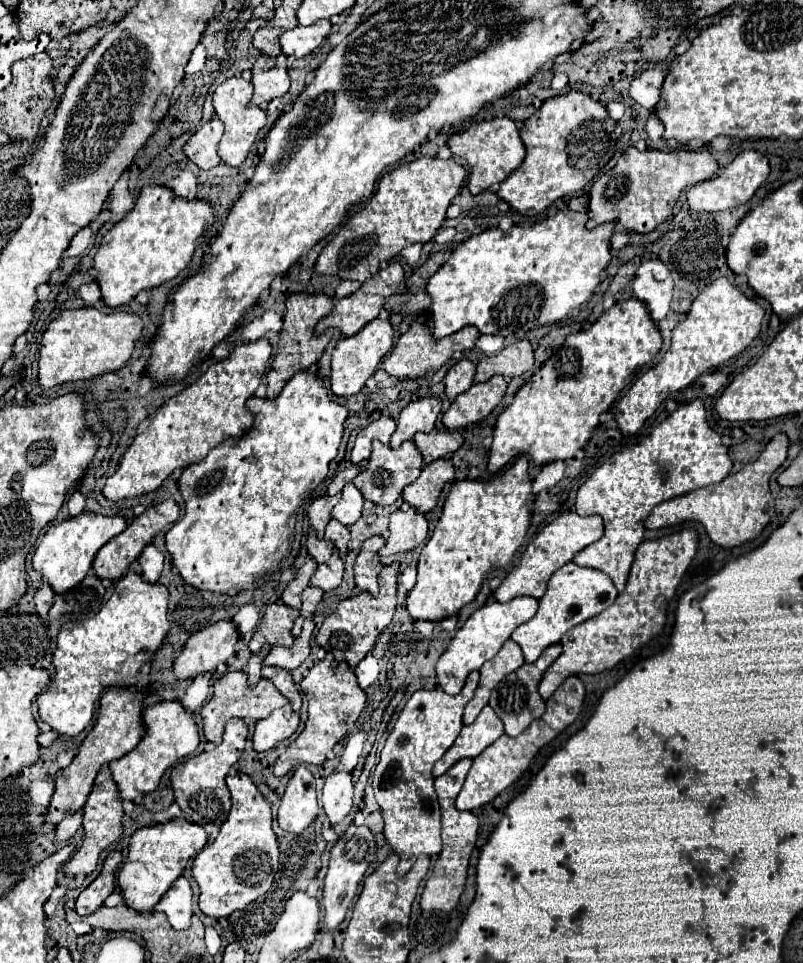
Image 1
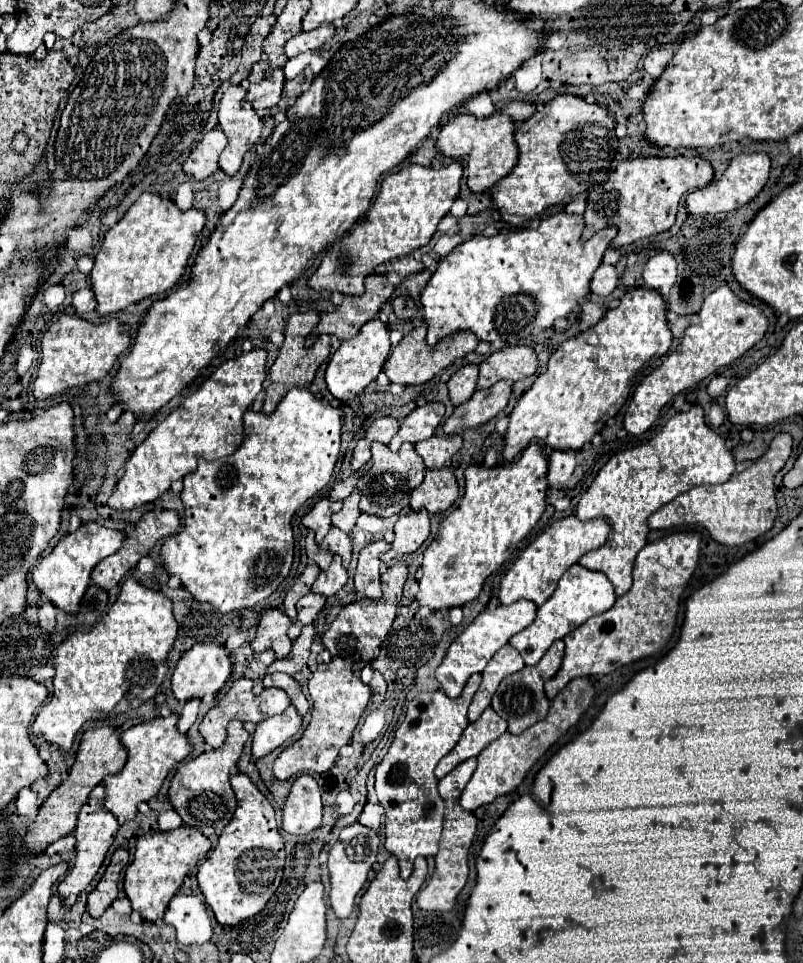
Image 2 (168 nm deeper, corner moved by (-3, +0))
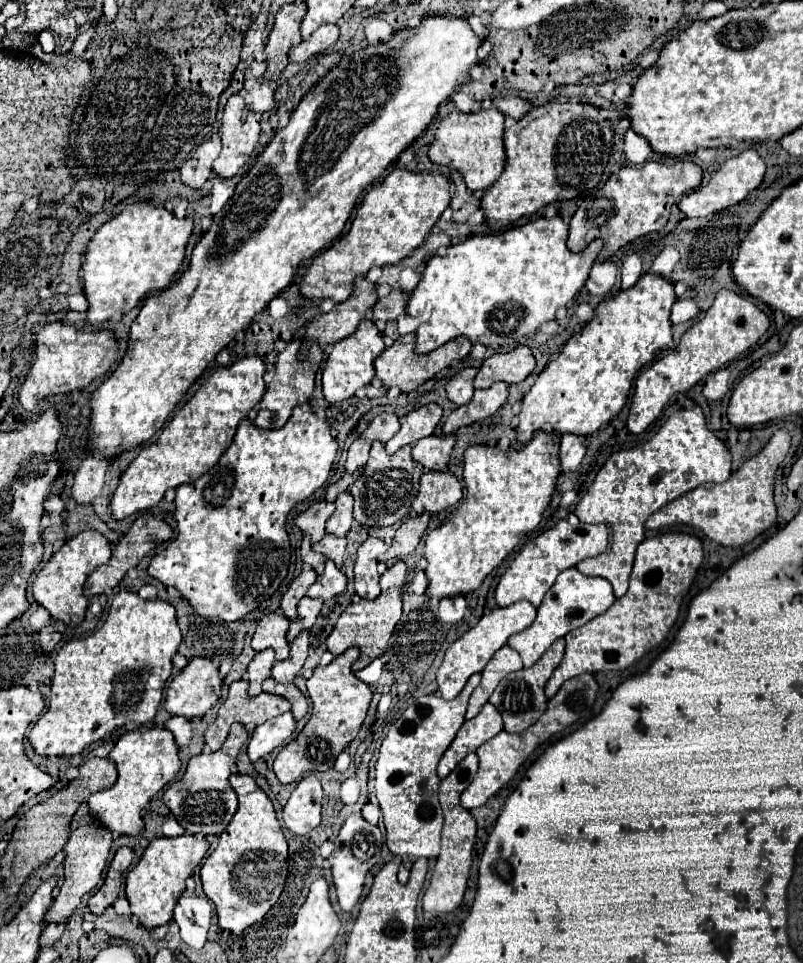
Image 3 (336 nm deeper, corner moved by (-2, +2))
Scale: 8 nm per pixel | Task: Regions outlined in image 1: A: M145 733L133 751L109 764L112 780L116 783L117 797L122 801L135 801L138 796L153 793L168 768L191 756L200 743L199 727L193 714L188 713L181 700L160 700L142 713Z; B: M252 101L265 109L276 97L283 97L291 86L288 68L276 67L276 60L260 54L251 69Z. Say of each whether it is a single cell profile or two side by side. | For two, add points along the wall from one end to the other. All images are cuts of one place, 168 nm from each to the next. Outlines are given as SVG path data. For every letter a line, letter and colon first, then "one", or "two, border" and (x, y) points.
A: one
B: one

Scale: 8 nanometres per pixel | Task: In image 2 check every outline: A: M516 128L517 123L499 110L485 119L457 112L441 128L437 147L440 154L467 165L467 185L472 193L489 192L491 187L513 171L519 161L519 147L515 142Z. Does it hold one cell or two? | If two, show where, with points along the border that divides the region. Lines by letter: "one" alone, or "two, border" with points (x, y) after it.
A: one

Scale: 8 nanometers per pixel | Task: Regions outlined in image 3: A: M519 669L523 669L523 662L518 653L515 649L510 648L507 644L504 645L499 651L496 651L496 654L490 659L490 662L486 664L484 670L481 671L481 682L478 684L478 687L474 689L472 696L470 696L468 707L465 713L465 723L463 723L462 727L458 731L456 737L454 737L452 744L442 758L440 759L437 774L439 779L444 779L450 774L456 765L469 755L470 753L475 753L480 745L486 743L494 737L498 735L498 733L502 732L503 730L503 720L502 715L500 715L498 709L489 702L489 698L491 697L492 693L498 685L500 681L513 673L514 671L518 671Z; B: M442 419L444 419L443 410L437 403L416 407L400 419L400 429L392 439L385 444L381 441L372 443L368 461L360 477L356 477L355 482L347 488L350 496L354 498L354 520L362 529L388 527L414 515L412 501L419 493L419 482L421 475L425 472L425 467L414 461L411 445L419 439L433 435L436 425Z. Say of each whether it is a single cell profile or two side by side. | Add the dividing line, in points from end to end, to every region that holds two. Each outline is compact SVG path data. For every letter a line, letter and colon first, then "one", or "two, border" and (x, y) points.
A: two, border (488, 702), (481, 707), (476, 716), (465, 720)
B: two, border (385, 444), (384, 448), (389, 453), (396, 452), (406, 444), (410, 446)

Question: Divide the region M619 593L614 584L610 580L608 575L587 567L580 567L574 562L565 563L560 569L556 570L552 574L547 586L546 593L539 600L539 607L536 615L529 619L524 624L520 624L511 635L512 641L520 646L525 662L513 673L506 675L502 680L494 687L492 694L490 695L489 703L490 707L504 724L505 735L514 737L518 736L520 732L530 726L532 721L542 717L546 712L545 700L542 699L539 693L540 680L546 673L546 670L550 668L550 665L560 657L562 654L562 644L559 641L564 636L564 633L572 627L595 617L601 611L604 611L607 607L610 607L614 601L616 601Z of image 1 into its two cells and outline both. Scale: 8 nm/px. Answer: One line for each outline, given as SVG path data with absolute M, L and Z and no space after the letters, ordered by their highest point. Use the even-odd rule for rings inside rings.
M574 562L565 563L560 569L556 570L552 574L550 581L547 586L546 593L539 600L539 607L536 615L529 619L524 624L520 624L511 635L512 641L520 646L522 649L522 654L526 663L533 663L533 661L538 660L538 657L542 656L543 651L548 648L548 646L558 643L564 633L571 629L572 627L595 617L601 611L604 611L607 607L610 607L614 601L616 601L619 593L614 584L610 580L608 575L598 571L596 569L591 569L587 567L580 567Z
M559 642L554 643L554 645L548 646L543 651L538 660L533 661L533 663L524 662L517 671L503 677L498 685L494 687L488 705L492 707L494 713L498 715L500 721L504 724L505 735L518 736L520 732L530 726L532 721L542 717L546 712L545 700L542 699L539 693L539 684L546 670L560 657L560 654L562 654L562 644Z

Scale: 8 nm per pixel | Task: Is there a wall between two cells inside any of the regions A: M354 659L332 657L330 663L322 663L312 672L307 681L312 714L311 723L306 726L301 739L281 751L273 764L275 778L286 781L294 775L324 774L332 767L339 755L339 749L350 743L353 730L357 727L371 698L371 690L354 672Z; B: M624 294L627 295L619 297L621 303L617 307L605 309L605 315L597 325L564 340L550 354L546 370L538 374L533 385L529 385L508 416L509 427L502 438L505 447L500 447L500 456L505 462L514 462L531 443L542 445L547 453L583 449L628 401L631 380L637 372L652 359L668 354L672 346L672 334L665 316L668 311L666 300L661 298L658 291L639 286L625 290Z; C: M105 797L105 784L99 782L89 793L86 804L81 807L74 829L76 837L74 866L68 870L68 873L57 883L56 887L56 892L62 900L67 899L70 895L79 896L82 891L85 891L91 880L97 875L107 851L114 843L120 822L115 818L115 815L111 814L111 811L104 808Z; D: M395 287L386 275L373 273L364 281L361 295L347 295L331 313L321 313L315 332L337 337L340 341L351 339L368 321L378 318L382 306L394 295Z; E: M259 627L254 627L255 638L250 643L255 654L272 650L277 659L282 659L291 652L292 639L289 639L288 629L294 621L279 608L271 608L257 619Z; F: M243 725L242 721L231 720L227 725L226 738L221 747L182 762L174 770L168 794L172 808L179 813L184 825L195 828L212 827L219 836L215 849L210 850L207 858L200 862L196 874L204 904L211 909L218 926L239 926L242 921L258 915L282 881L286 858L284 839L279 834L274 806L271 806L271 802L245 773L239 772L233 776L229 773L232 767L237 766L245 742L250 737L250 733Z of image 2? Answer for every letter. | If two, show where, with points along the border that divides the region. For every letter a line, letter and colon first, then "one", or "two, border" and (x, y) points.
A: one
B: one
C: one
D: one
E: one
F: two, border (230, 776), (229, 784), (235, 795), (235, 807), (232, 817), (219, 834)

